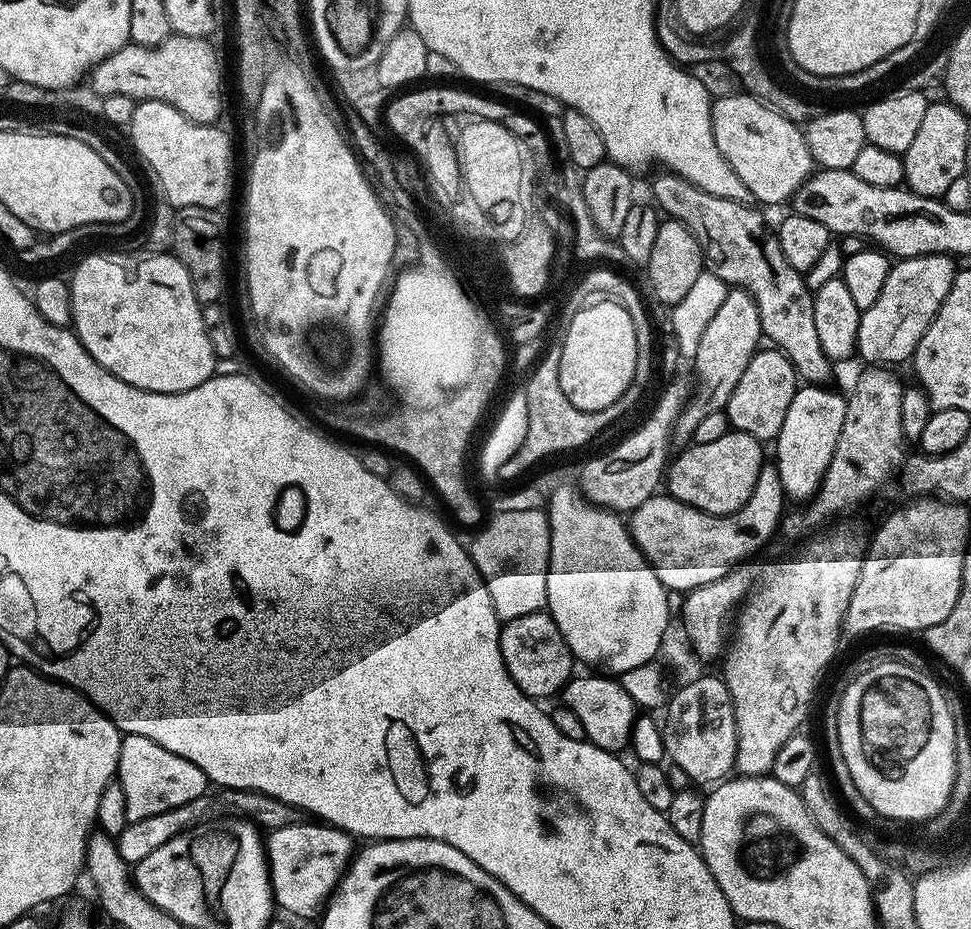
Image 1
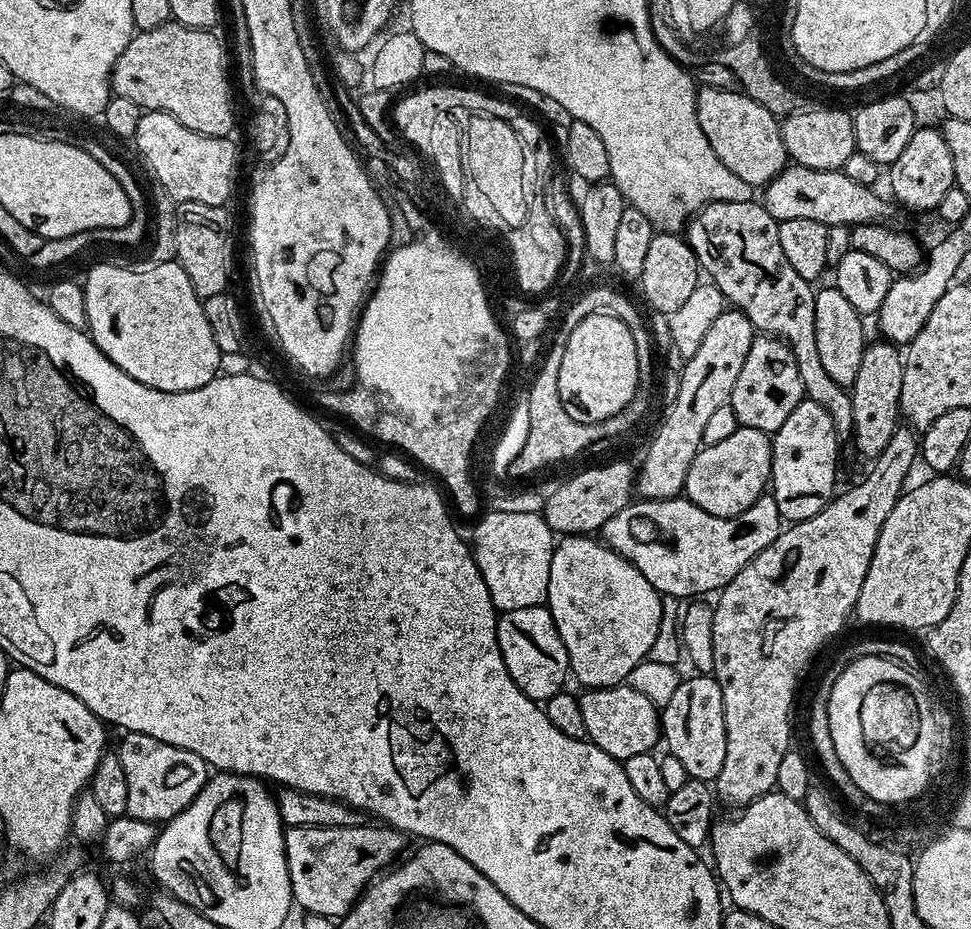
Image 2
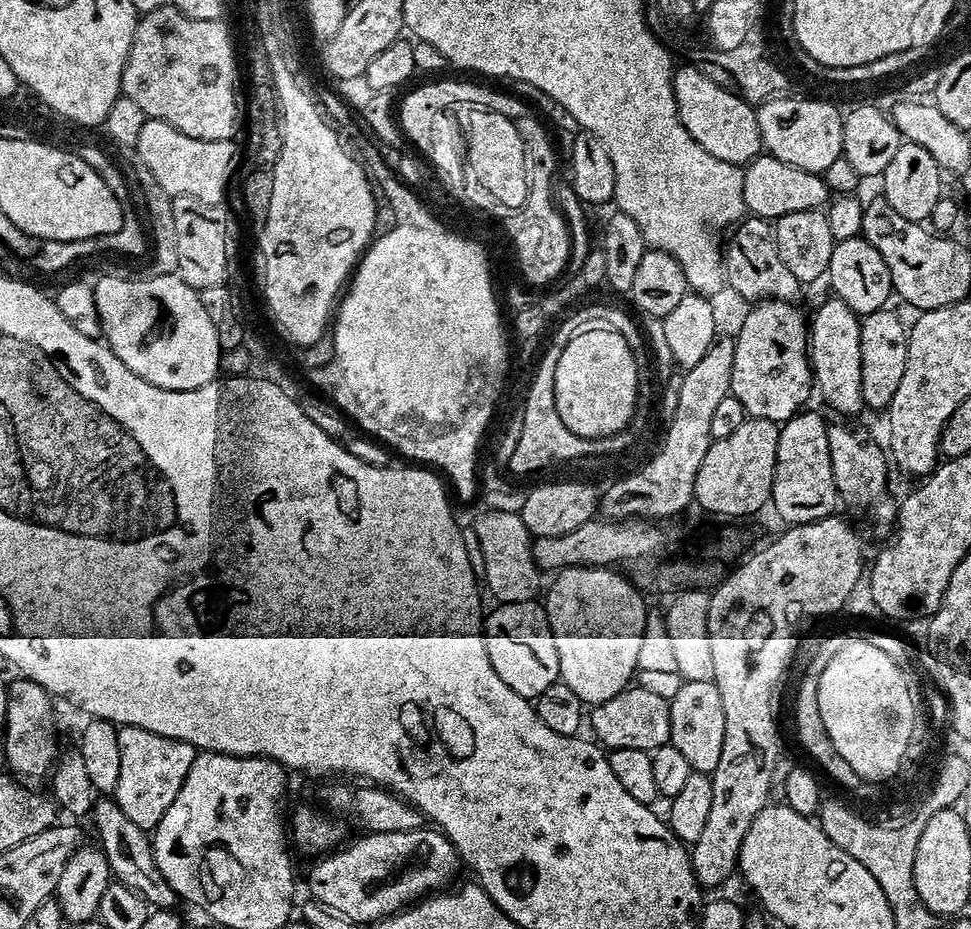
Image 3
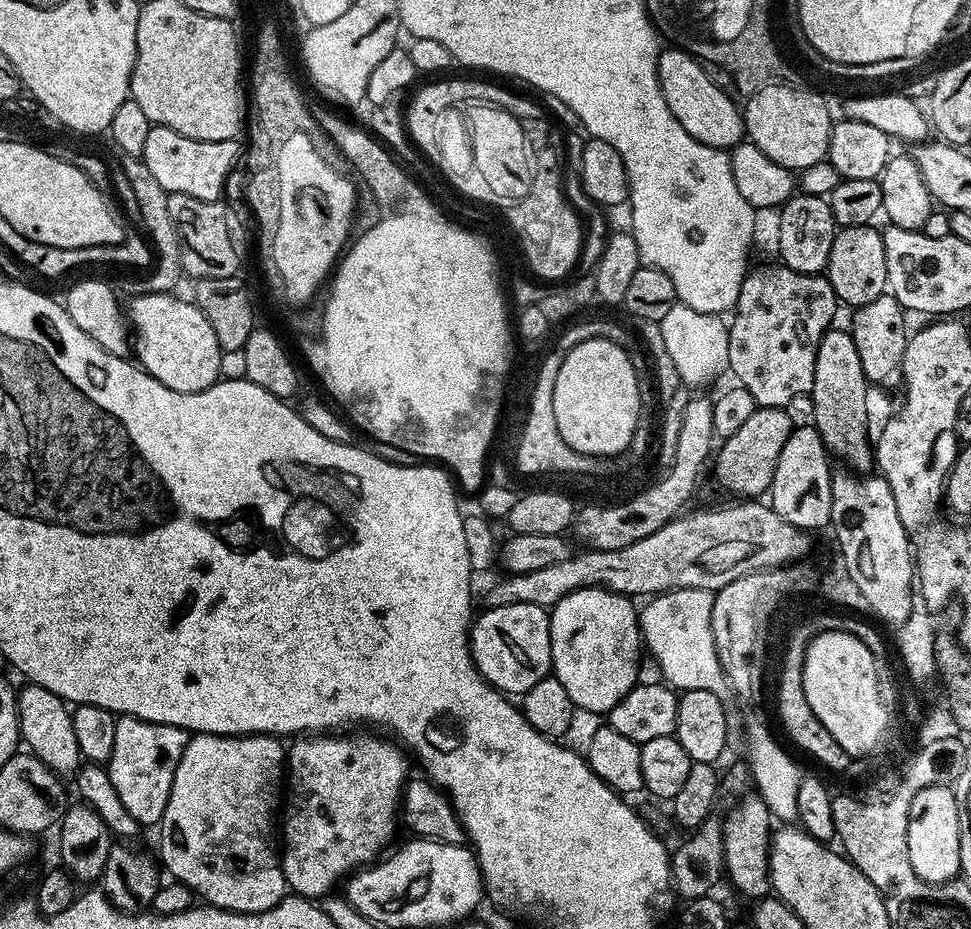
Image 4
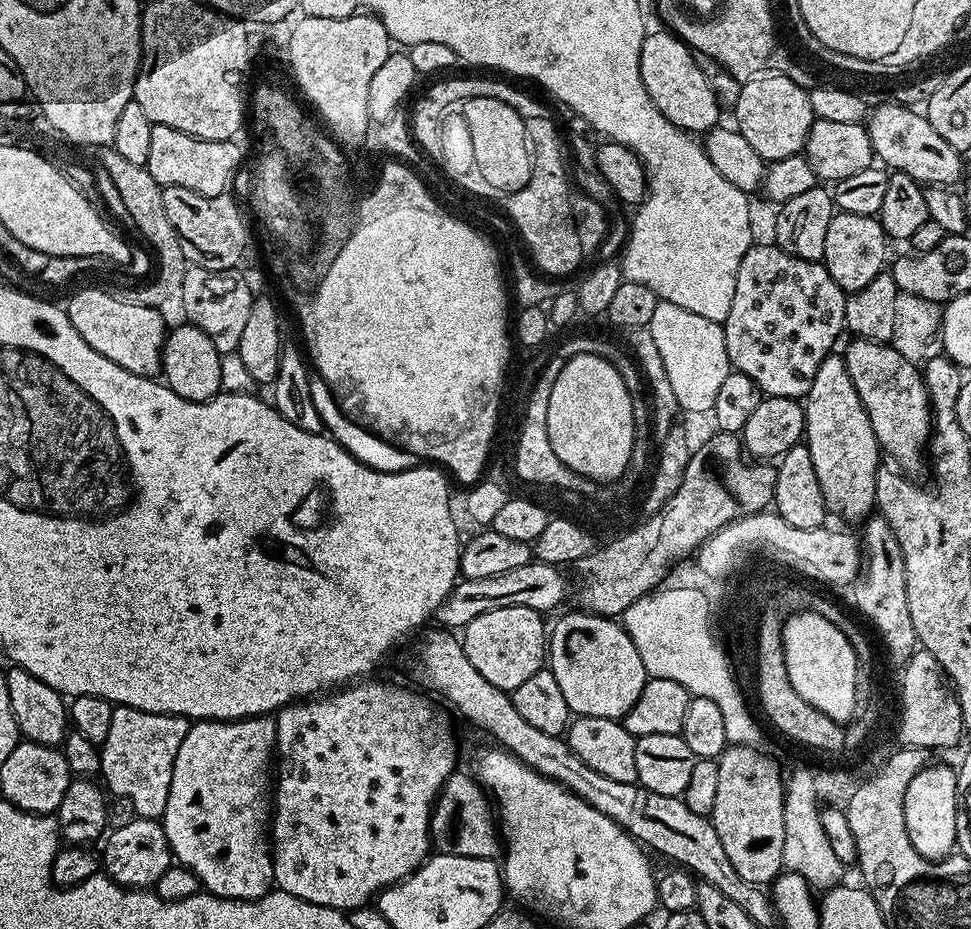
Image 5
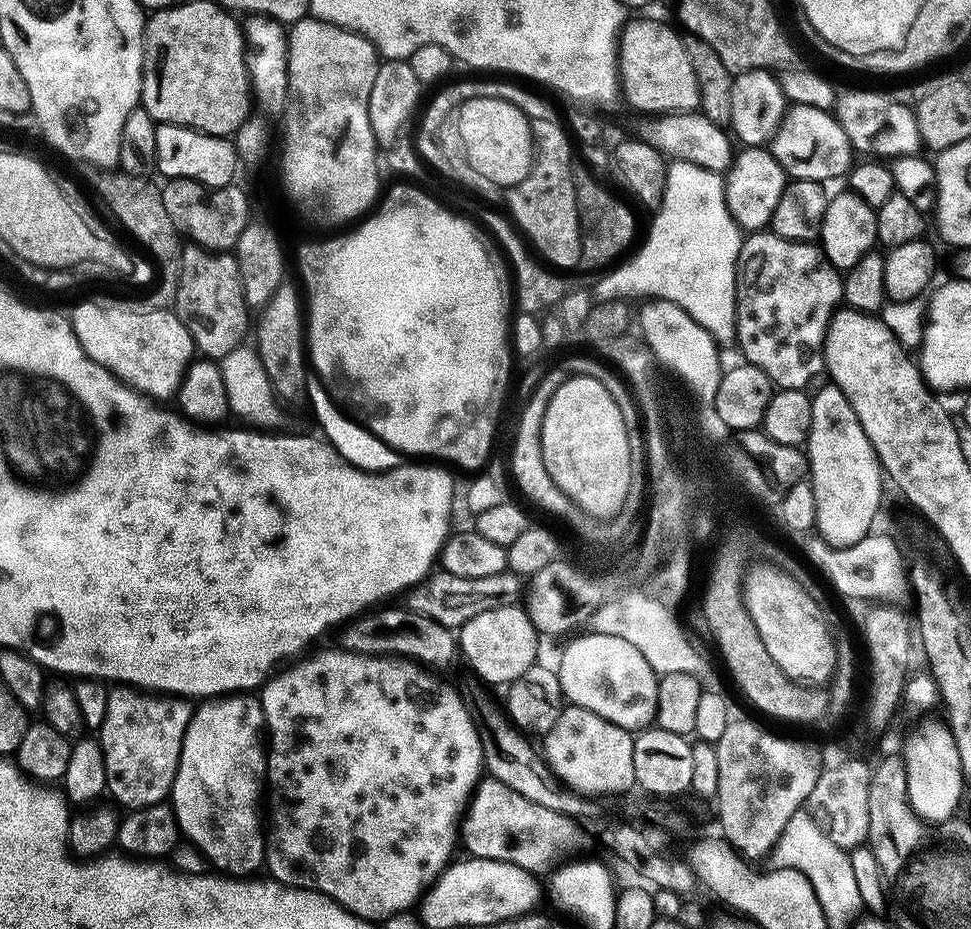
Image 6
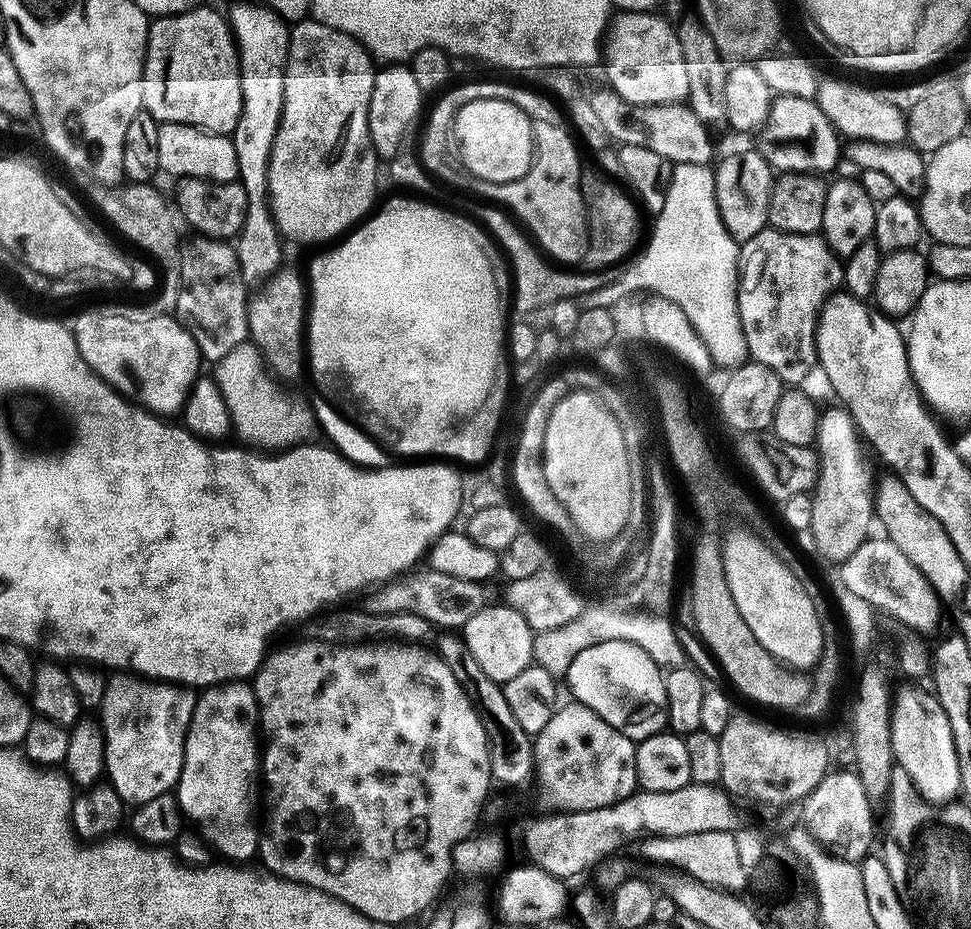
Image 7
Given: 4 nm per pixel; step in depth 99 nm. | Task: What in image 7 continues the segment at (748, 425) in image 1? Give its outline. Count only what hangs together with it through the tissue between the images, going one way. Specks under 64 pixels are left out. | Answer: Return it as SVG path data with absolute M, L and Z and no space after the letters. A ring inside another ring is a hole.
M765 226L754 238L739 245L739 280L737 282L737 312L748 343L748 356L755 363L778 374L785 385L800 386L814 368L816 359L816 318L820 305L844 283L844 265L841 257L824 241L823 235L780 232Z

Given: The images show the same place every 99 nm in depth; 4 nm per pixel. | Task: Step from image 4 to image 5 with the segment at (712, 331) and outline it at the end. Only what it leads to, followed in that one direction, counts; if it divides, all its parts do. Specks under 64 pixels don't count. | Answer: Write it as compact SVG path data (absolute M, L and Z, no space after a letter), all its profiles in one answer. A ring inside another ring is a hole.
M661 301L647 324L666 368L680 410L694 414L711 413L719 387L732 371L726 354L724 327L676 304Z

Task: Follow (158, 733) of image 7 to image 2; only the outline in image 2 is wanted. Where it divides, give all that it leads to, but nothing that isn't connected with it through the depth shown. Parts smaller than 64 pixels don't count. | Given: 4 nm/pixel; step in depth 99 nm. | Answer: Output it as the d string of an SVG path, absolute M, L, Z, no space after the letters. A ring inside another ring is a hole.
M124 732L122 738L118 755L122 770L126 770L127 815L153 822L173 820L202 790L210 775L208 765L198 754L170 746L170 742L158 742L150 734Z

